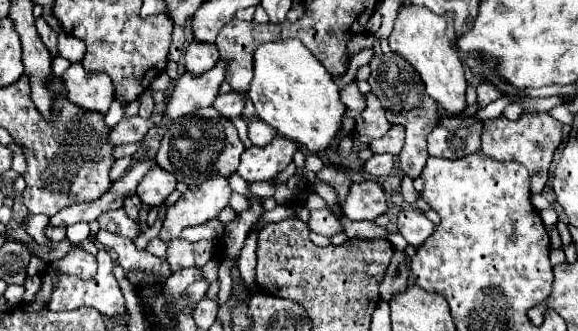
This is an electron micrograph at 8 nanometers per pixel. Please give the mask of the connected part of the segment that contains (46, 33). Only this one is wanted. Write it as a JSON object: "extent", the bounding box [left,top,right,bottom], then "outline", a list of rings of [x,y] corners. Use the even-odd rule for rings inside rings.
{"extent":[36,17,58,57],"outline":[[[38,17],[38,19],[36,19],[36,27],[38,27],[38,33],[40,33],[44,45],[50,49],[52,57],[56,57],[56,55],[58,55],[58,53],[56,53],[56,37],[58,37],[58,35],[54,33],[54,29],[48,27],[48,23],[44,21],[44,17]]]}

